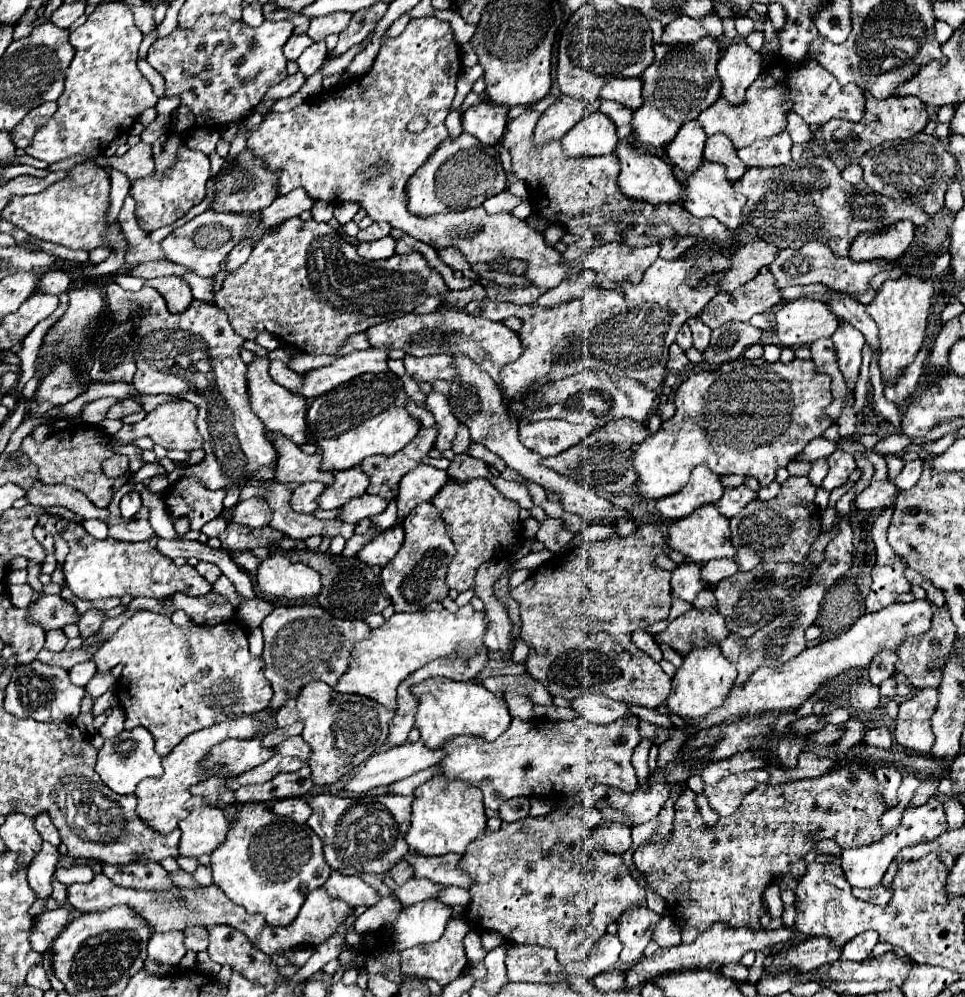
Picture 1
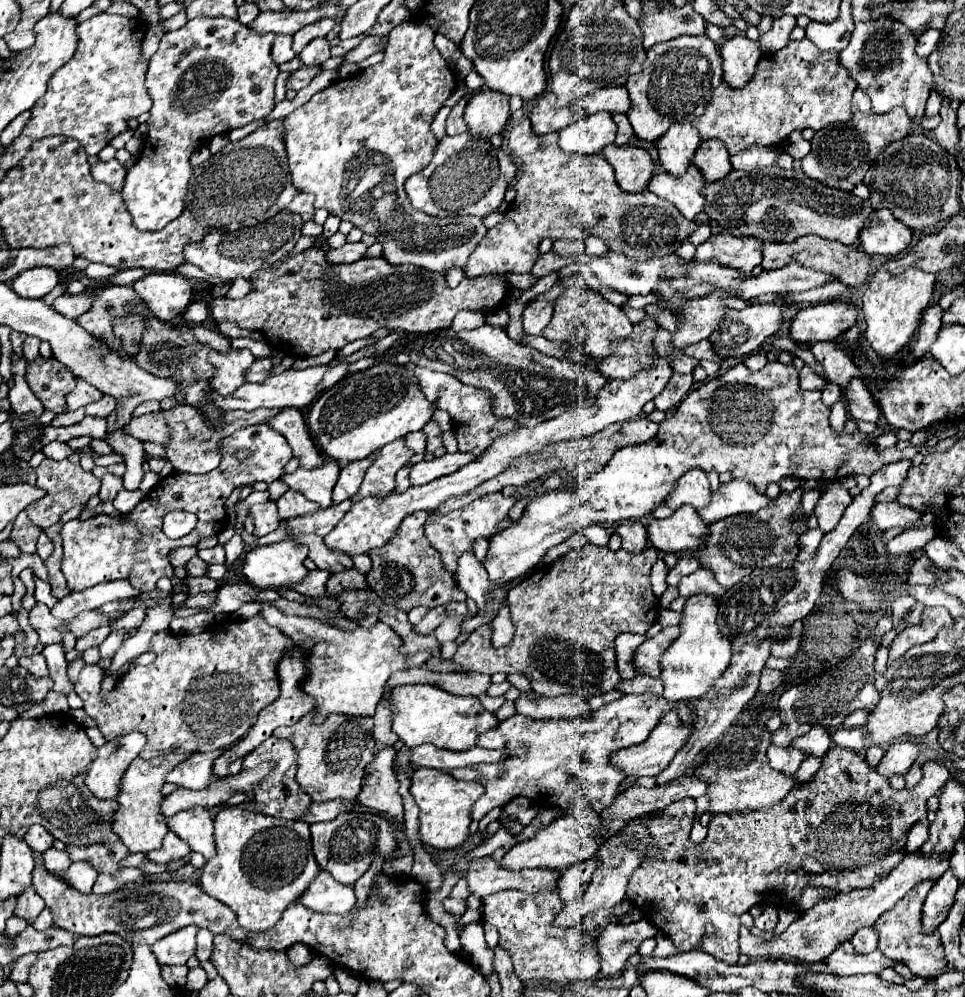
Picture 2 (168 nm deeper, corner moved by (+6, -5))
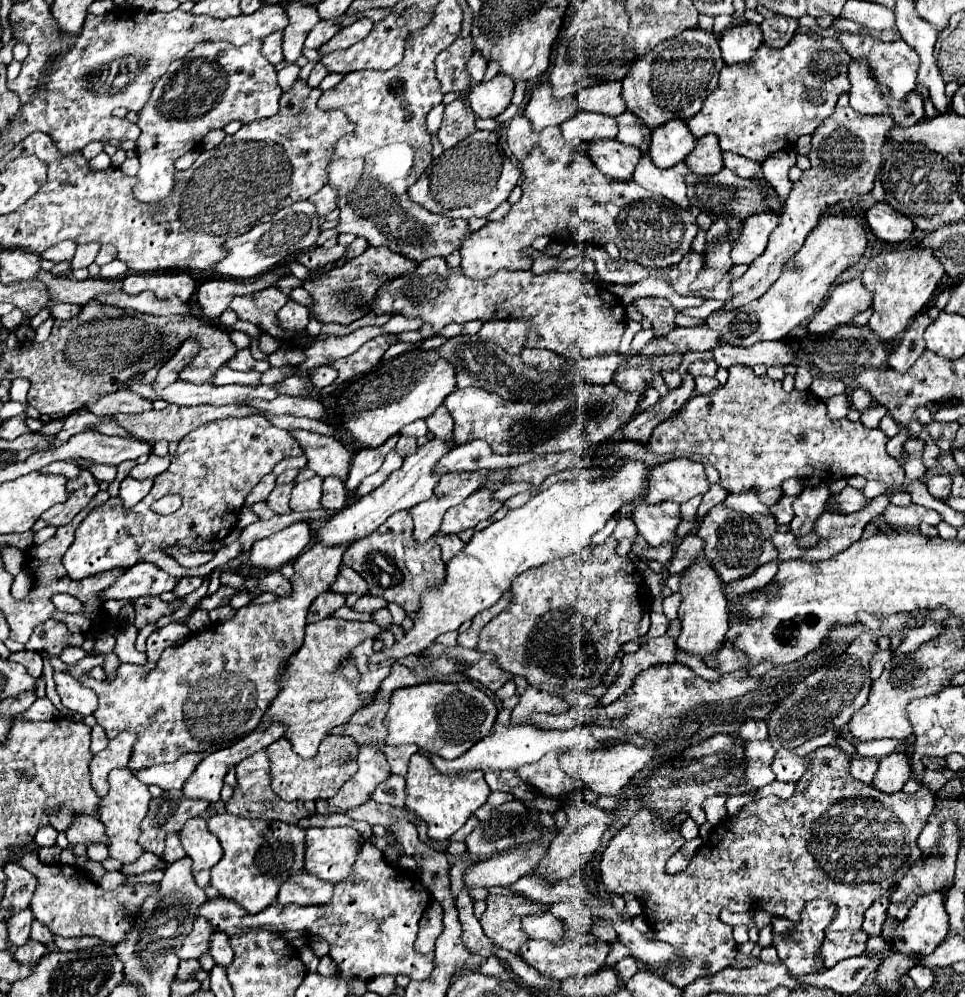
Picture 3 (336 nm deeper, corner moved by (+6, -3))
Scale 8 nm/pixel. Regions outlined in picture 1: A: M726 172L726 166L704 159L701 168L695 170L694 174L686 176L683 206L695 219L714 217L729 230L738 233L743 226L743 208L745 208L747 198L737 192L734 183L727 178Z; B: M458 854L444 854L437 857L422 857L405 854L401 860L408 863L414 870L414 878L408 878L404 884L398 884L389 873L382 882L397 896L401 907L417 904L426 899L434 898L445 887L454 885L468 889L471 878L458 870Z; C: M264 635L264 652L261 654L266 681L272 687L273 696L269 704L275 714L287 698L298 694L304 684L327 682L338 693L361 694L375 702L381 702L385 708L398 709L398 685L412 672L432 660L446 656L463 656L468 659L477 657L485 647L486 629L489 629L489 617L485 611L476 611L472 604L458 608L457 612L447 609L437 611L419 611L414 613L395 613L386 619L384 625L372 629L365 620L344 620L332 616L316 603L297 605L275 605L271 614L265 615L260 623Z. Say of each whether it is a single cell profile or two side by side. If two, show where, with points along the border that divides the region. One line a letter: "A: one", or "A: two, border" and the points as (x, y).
A: one
B: two, border (414, 877), (424, 878), (445, 886)
C: two, border (373, 629), (369, 636), (352, 650), (349, 665), (334, 684), (334, 687)

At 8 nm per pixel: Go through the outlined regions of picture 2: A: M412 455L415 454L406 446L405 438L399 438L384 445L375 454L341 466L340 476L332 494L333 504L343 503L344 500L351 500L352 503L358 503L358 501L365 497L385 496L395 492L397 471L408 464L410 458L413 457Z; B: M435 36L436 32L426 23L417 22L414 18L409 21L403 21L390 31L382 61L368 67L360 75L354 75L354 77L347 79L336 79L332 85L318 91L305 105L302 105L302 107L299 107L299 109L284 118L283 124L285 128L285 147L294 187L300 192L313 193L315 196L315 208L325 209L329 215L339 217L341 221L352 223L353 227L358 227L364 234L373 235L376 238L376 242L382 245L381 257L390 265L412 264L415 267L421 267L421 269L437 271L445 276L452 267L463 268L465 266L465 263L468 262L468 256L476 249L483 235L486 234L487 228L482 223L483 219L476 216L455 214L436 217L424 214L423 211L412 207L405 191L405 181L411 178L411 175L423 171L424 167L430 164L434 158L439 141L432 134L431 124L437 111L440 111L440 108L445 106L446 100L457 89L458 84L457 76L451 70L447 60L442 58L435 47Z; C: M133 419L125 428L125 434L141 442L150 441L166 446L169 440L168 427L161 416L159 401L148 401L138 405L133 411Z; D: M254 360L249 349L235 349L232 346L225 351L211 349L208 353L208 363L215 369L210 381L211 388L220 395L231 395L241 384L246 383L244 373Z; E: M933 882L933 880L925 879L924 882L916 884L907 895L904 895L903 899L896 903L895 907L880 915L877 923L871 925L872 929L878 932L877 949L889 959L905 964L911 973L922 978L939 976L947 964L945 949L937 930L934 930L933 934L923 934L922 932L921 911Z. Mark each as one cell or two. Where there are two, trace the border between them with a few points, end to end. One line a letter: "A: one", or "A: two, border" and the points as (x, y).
A: two, border (376, 453), (374, 461), (365, 471), (361, 483), (351, 497), (351, 500)
B: one
C: two, border (161, 411), (158, 410), (133, 417)
D: one
E: one

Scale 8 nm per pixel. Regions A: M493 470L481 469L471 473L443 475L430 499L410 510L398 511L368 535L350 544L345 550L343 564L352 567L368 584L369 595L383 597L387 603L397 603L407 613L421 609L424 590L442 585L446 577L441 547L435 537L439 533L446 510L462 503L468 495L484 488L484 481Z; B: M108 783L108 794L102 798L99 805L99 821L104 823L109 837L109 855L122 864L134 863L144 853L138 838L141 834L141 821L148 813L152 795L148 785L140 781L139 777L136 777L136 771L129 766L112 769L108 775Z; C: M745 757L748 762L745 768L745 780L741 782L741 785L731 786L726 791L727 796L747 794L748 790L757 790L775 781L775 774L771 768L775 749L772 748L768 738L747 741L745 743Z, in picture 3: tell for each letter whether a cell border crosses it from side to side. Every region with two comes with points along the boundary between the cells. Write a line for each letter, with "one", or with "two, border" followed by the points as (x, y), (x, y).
A: two, border (410, 510), (413, 524), (412, 535), (420, 542), (423, 542), (432, 535), (434, 536)
B: one
C: one

